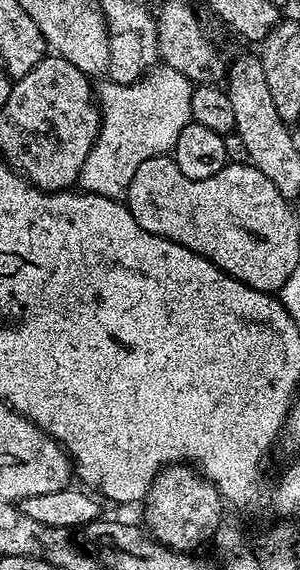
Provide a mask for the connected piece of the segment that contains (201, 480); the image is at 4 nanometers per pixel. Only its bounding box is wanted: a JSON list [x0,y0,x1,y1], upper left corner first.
[143,465,223,553]

